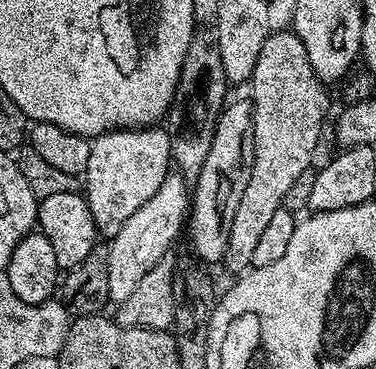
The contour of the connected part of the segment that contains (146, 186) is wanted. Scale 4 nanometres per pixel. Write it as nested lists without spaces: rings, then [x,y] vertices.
[[[152,125],[150,127],[129,127],[118,131],[107,131],[104,135],[97,135],[91,139],[89,149],[89,165],[85,176],[85,198],[89,209],[93,213],[96,232],[104,235],[104,240],[110,241],[114,235],[121,233],[125,221],[161,189],[161,181],[172,170],[173,160],[171,158],[171,135],[162,126]]]

